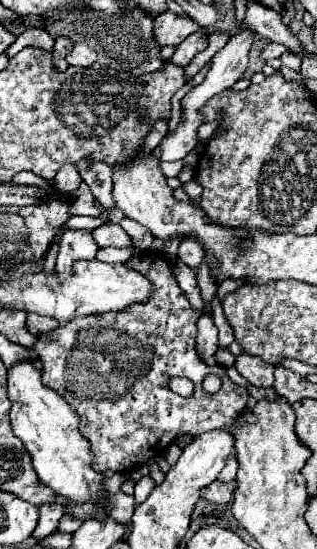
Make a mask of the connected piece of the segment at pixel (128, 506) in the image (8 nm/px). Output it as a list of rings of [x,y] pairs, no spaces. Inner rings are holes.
[[[122,491],[108,493],[108,515],[120,523],[128,523],[134,513],[134,497]]]

